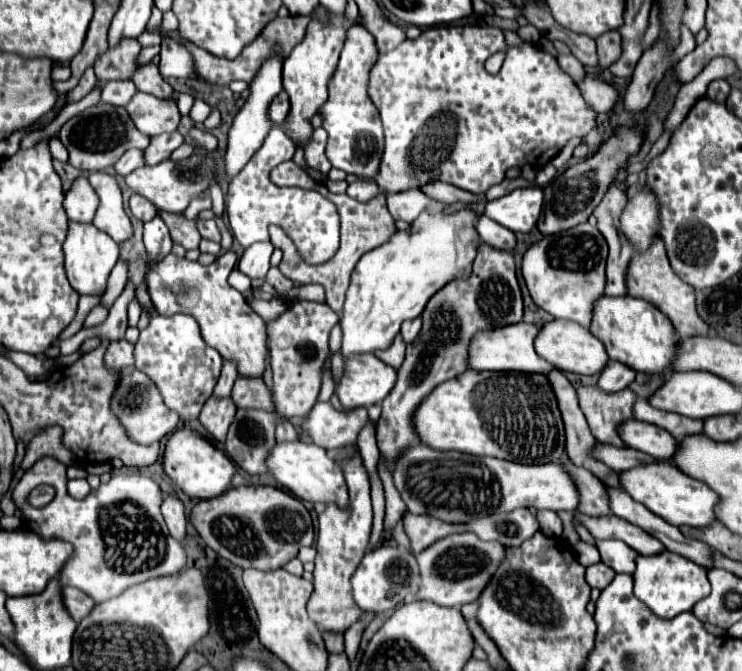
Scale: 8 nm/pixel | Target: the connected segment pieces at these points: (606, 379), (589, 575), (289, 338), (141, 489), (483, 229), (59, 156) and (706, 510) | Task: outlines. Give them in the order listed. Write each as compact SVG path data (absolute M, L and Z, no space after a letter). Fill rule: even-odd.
M608 362L608 366L602 370L600 378L598 378L598 388L612 394L612 392L620 392L624 388L630 386L630 382L634 380L636 372L628 370L628 366L620 366L618 362Z
M592 564L592 566L588 566L586 568L586 582L592 586L592 588L598 588L598 590L602 590L602 588L606 588L610 582L612 582L612 578L614 578L614 570L612 568L608 568L606 564Z
M292 302L292 306L276 320L268 322L270 356L272 356L272 400L276 414L292 418L306 416L316 404L322 384L322 366L328 356L330 330L338 324L338 314L330 306L318 302Z
M44 456L44 458L40 458L40 460L38 460L38 462L36 462L36 464L34 464L34 466L30 468L30 470L26 470L26 472L24 472L24 476L20 478L20 482L16 484L16 488L14 488L14 492L12 492L12 500L14 500L14 504L16 504L16 508L18 508L20 512L22 512L22 524L24 524L26 528L30 528L30 530L36 530L36 532L40 532L40 534L44 534L44 538L54 538L54 536L56 536L56 538L64 538L66 542L72 542L72 544L74 544L74 550L76 550L76 554L74 554L74 558L72 558L72 562L70 562L68 566L64 566L64 574L60 574L60 582L62 582L64 586L72 586L72 588L78 588L78 590L82 590L82 592L84 592L84 594L88 594L88 596L90 596L90 598L92 598L94 602L104 602L104 600L110 600L110 598L114 598L114 596L118 596L118 594L122 594L122 592L124 592L124 590L126 590L128 586L134 586L134 584L138 584L138 582L146 582L146 580L152 580L152 578L160 578L160 576L174 576L174 574L178 574L178 572L180 572L180 570L182 570L182 568L186 566L186 552L184 552L184 548L182 548L182 544L180 544L180 542L178 542L176 538L172 538L172 536L170 536L170 532L168 532L168 528L166 528L166 522L164 522L164 518L162 518L162 514L160 514L160 504L162 504L162 490L160 490L160 486L158 486L158 484L156 484L156 482L154 482L152 478L148 478L148 476L144 476L144 474L118 474L118 476L112 476L108 484L100 484L100 486L98 486L96 490L90 490L90 494L88 494L86 498L82 498L82 500L76 500L76 498L72 498L72 496L70 496L70 494L66 492L66 482L68 482L68 478L66 478L66 470L60 470L60 472L56 472L56 464L62 464L62 462L58 462L56 458L50 458L50 456ZM30 482L42 482L42 484L50 484L50 486L54 486L54 488L56 488L56 496L54 496L54 500L52 500L52 502L50 502L48 506L44 506L44 508L34 508L34 506L30 506L30 502L28 502L28 496L30 496ZM104 516L108 516L108 520L116 520L116 522L114 522L116 526L112 526L112 528L110 528L110 526L108 526L108 528L106 528L106 526L102 526L102 518L104 518ZM104 528L106 528L106 530L112 530L112 532L116 530L116 532L114 532L114 534L116 534L116 536L114 536L114 550L116 550L116 552L114 552L114 556L120 556L120 572L118 572L118 570L114 570L114 568L112 568L112 566L110 566L110 564L106 562L106 552L108 552L108 548L110 548L110 546L108 546L108 544L106 544L106 540L104 540L104 538L106 538L106 536L104 536L104 534L106 534L106 530L104 530Z
M482 214L476 222L476 230L482 240L486 240L490 246L496 246L500 250L512 250L516 246L516 236L508 228L500 226L498 222L492 222L486 214Z
M52 138L48 146L50 146L52 158L56 158L56 160L60 160L60 162L66 162L66 160L68 160L68 152L64 150L64 146L62 146L62 142L60 142L58 138Z
M664 462L648 464L636 470L626 470L624 474L620 474L620 480L624 482L624 490L636 502L644 504L648 510L652 510L654 514L658 514L674 526L688 524L694 528L704 528L718 520L714 508L718 506L720 496L714 490L710 490L704 482L690 478L682 470L676 470L676 466L664 466Z

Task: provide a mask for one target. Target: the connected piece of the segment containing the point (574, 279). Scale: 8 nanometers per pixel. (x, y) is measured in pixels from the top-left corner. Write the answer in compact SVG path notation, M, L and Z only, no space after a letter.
M584 222L560 234L544 236L530 246L522 260L522 276L526 274L526 286L536 306L552 314L590 328L594 304L604 296L606 286L606 258L608 244L596 226Z

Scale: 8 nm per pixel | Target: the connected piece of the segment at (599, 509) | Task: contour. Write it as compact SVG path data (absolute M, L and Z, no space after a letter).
M560 458L560 462L574 474L576 478L576 486L580 490L580 506L578 506L578 512L586 514L586 516L594 516L594 518L600 518L600 516L610 516L612 510L610 510L610 500L608 500L608 492L604 490L604 484L594 476L594 474L588 474L588 470L576 470L568 458Z

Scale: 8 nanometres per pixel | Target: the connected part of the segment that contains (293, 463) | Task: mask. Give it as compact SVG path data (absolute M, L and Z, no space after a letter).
M300 438L294 442L276 442L266 456L266 466L268 474L274 476L280 486L284 486L290 494L294 494L300 500L324 504L336 502L342 506L348 504L348 488L338 462L334 462L328 456L328 452L316 444L304 442Z

